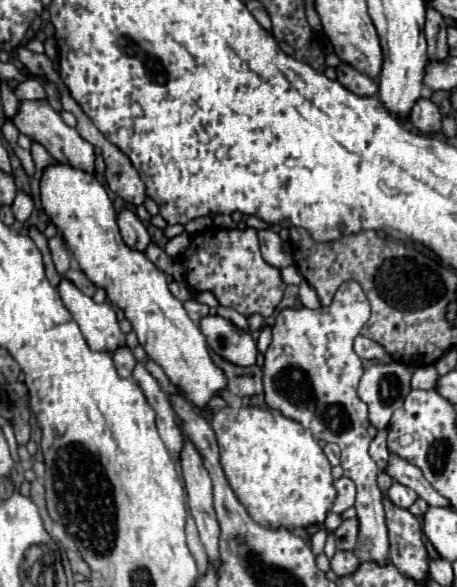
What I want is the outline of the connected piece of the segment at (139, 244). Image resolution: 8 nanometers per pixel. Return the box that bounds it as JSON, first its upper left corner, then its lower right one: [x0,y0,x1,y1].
[118,209,150,251]

